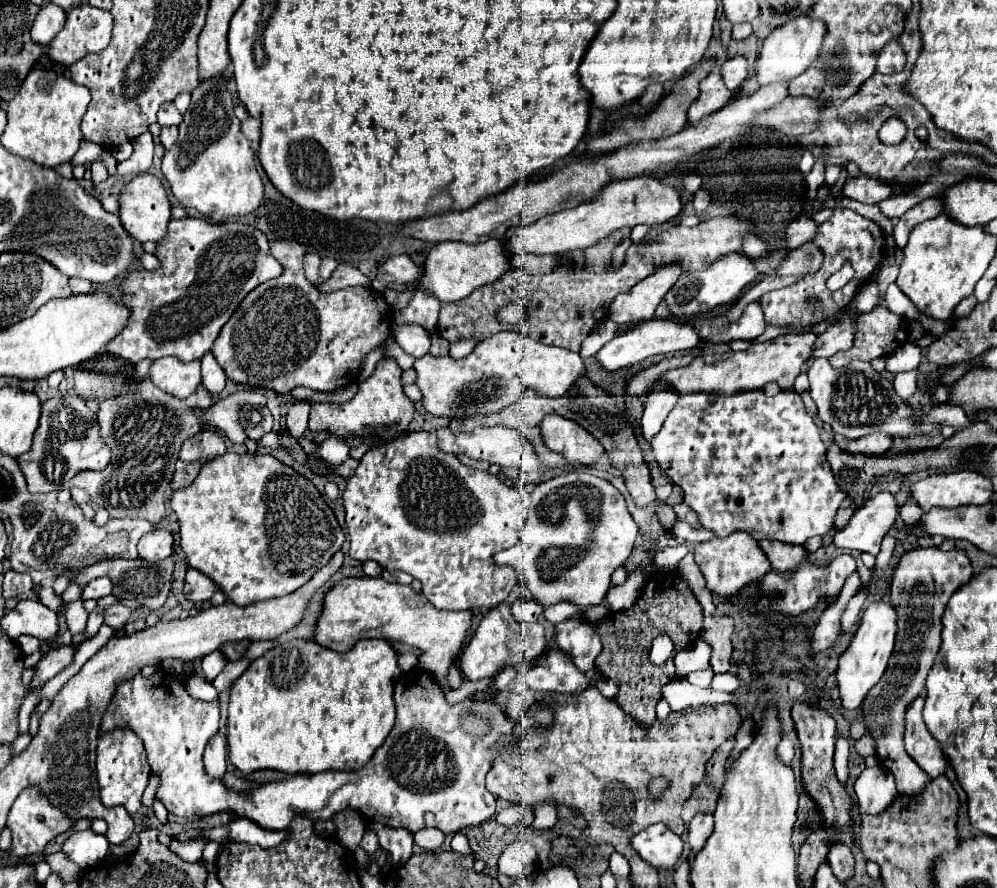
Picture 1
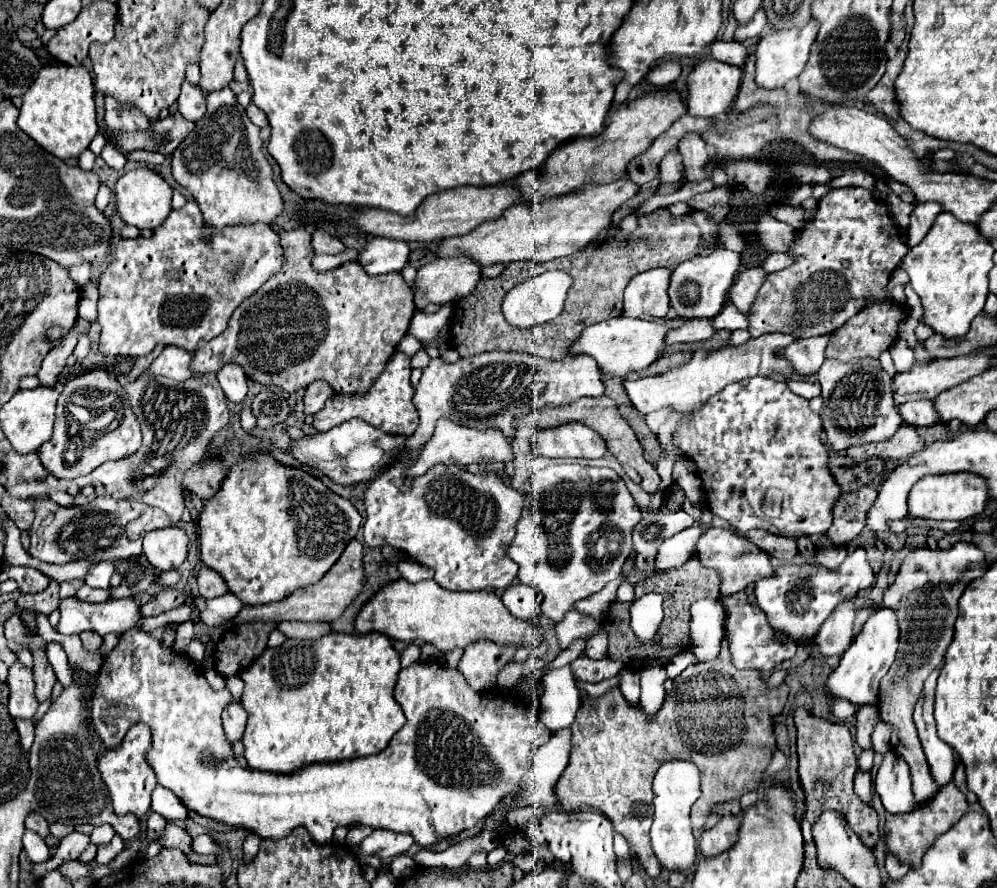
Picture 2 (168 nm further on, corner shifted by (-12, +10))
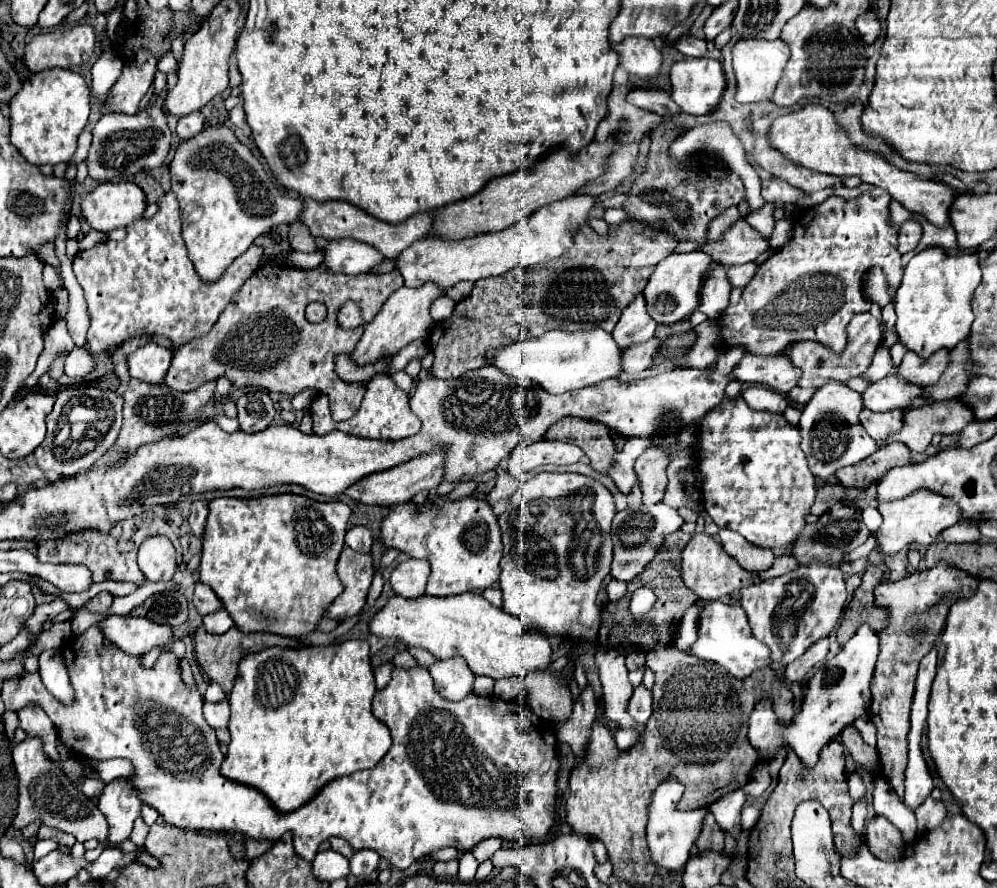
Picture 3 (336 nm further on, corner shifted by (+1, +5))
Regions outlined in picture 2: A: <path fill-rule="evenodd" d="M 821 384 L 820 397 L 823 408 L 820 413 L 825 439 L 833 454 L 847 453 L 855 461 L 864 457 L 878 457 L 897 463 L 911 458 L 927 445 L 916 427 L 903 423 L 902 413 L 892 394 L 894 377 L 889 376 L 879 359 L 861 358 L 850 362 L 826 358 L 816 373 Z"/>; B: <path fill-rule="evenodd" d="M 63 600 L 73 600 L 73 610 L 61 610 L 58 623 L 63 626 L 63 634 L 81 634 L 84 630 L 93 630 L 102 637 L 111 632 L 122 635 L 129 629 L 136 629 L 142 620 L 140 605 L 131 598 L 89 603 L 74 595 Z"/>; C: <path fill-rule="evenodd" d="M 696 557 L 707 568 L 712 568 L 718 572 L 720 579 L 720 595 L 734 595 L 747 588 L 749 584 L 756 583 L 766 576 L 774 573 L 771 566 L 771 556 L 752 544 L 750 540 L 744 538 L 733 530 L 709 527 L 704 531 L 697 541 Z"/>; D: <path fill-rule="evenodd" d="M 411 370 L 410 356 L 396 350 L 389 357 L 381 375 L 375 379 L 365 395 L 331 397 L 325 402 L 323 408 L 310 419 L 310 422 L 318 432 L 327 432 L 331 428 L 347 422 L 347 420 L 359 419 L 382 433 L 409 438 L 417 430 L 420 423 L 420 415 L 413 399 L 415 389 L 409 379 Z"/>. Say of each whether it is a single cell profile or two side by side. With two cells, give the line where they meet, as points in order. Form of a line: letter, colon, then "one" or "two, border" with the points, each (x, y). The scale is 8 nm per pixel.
A: two, border (903, 424), (889, 438), (853, 444), (845, 451)
B: one
C: one
D: one

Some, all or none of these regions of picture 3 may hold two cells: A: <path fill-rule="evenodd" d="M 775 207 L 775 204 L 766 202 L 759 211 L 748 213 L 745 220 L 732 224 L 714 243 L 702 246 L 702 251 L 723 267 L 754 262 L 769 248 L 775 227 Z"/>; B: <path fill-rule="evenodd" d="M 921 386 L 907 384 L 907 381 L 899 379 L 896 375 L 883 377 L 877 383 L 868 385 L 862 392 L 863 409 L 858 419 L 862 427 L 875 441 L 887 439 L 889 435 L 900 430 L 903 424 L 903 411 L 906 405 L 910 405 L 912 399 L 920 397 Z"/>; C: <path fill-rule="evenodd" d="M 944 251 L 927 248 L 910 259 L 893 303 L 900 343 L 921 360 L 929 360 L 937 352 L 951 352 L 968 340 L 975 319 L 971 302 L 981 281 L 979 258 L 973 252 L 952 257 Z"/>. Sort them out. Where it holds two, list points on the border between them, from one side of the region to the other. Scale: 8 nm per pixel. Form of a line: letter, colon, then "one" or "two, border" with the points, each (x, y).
A: two, border (744, 220), (756, 231), (768, 242)
B: two, border (863, 408), (874, 411), (896, 408), (901, 410)
C: one

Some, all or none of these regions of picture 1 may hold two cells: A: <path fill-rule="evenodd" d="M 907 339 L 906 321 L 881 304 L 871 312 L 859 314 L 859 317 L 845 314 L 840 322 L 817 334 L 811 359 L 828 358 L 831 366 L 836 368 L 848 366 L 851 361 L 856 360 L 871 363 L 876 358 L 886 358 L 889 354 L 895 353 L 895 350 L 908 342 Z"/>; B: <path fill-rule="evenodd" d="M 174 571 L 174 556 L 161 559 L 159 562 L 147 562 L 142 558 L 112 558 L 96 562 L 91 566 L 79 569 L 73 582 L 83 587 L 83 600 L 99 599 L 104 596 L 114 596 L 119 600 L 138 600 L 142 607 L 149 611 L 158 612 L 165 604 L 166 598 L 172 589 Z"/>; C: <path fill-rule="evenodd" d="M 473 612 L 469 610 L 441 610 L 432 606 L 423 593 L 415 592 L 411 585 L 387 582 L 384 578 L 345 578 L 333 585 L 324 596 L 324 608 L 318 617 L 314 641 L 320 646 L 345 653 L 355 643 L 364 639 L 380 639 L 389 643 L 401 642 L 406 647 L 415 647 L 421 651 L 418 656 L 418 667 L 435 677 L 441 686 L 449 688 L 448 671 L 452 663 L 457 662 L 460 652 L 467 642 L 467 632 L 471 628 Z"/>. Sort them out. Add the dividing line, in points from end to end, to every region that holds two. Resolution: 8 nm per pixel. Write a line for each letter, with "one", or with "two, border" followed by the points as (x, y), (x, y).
A: two, border (856, 317), (852, 343), (847, 349), (835, 352), (828, 358)
B: two, border (83, 587), (94, 577), (106, 575), (113, 586), (110, 591), (111, 593)
C: one

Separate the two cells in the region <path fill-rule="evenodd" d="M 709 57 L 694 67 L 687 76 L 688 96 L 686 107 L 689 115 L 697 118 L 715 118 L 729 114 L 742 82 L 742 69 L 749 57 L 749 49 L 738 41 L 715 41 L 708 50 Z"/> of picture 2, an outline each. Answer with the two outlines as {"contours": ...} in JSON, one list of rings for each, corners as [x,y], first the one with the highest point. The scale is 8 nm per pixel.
{"contours":[[[[715,41],[711,44],[708,50],[709,58],[718,60],[725,64],[731,64],[731,66],[743,69],[747,58],[749,57],[749,49],[743,46],[743,43],[738,41]]],[[[706,57],[707,60],[702,62],[699,60],[698,65],[694,67],[692,71],[687,76],[688,84],[688,96],[686,100],[686,107],[689,115],[695,116],[697,118],[715,118],[722,117],[729,114],[730,108],[733,107],[733,103],[737,94],[739,92],[739,87],[742,82],[742,69],[731,66],[731,64],[725,64],[714,60],[712,58]]]]}

